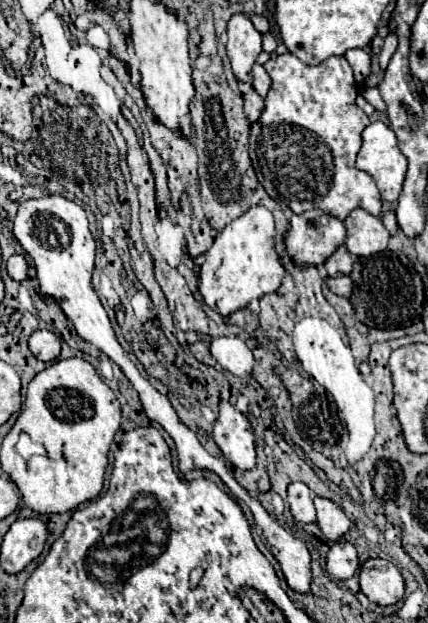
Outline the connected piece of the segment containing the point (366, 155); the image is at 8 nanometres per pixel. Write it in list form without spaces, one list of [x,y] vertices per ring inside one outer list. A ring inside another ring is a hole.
[[[373,121],[363,131],[363,145],[357,153],[357,167],[371,173],[381,197],[395,203],[407,173],[407,159],[399,151],[397,137],[383,121]]]

